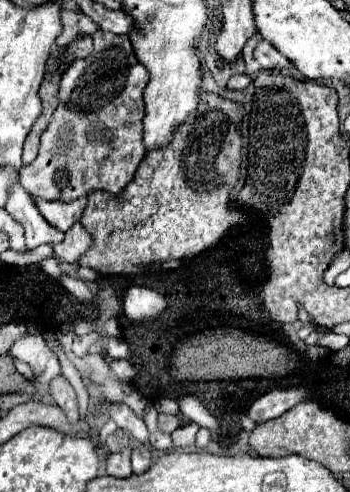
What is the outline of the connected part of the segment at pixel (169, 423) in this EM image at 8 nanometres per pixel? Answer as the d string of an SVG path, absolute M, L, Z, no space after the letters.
M159 415L159 419L157 419L157 425L159 425L159 429L163 431L163 433L171 433L171 431L175 431L179 425L181 425L181 421L179 421L179 417L173 417L173 415Z

